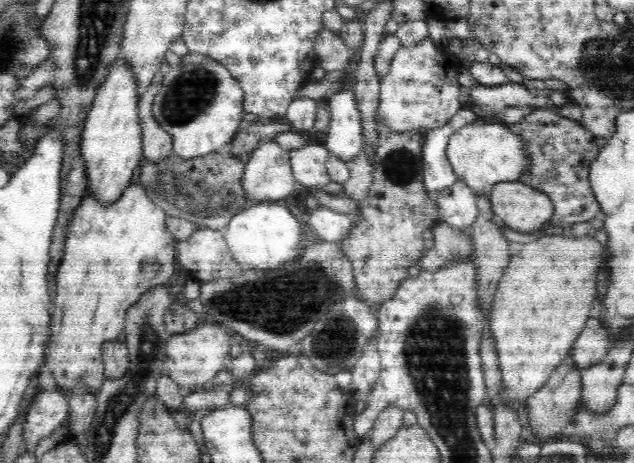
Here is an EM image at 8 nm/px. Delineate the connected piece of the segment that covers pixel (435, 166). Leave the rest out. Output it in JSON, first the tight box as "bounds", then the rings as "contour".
{"bounds":[423,107,479,194],"contour":[[[469,107],[459,109],[445,126],[424,131],[423,182],[429,194],[441,192],[458,180],[451,163],[447,159],[447,146],[451,135],[460,128],[477,122],[479,116]]]}

